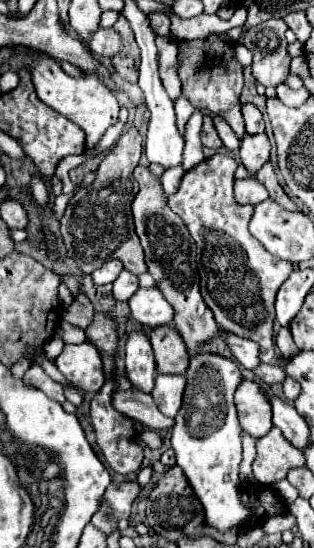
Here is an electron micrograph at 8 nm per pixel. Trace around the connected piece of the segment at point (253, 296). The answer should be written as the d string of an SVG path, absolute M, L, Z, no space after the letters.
M224 153L204 159L182 177L180 189L168 197L168 207L182 217L196 241L200 291L206 305L212 309L216 323L234 335L256 341L260 345L262 363L280 365L280 357L276 357L272 343L274 297L294 265L266 253L266 249L262 249L250 235L248 221L254 205L240 205L234 199L232 187L236 169L238 161Z

